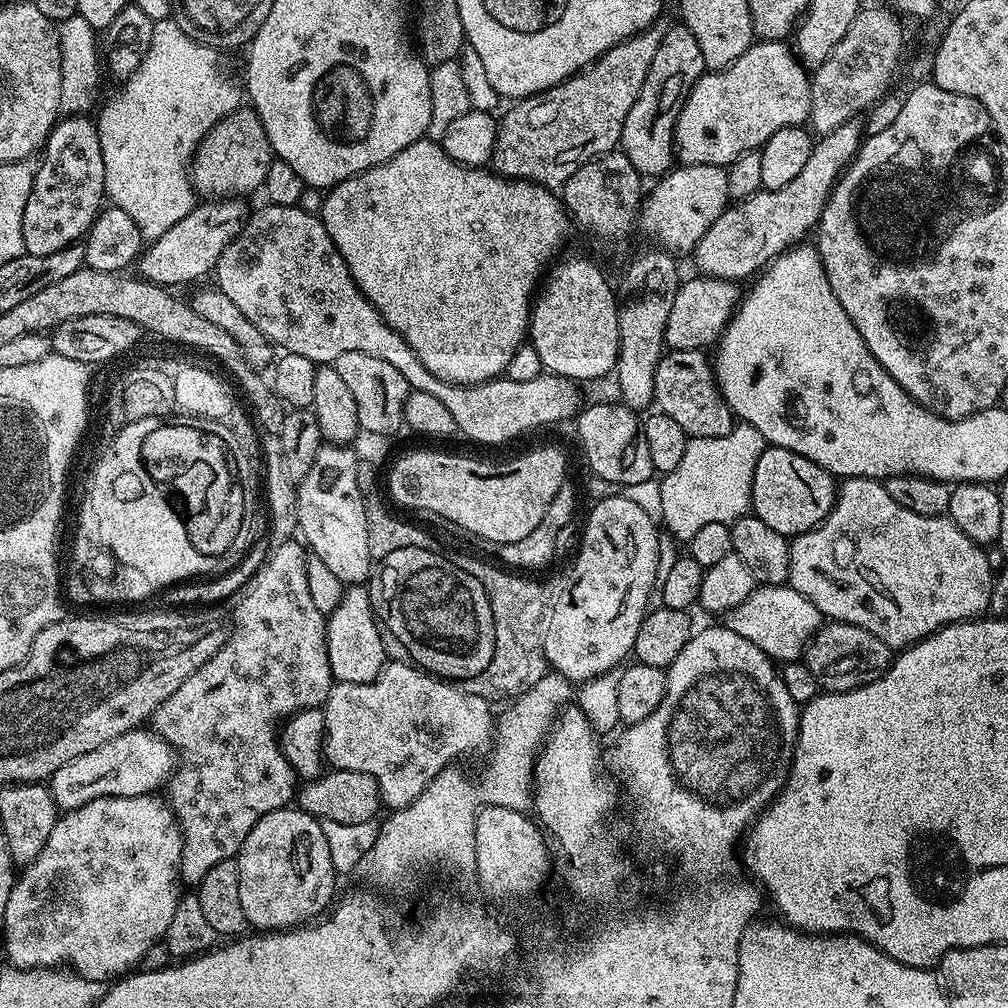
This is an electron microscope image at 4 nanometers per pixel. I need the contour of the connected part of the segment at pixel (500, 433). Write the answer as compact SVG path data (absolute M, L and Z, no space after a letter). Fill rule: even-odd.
M265 203L264 208L260 208L251 213L244 221L244 227L230 242L230 246L226 246L226 250L222 250L222 254L218 258L214 269L215 287L219 288L222 294L226 294L226 298L234 301L234 306L238 306L238 310L242 310L242 314L246 314L246 318L250 318L250 322L254 322L254 326L258 326L258 330L262 330L262 334L277 349L284 352L293 352L294 354L302 354L302 358L310 358L310 362L314 362L318 366L335 365L338 354L346 354L349 350L358 350L361 354L370 354L374 358L382 358L382 362L390 362L390 366L394 366L394 370L398 370L398 374L402 374L402 378L406 378L409 389L422 394L434 394L434 398L438 398L438 402L443 402L447 412L454 417L457 433L468 440L473 440L476 444L508 444L511 440L519 438L523 432L528 432L531 428L540 428L543 424L560 424L563 420L571 421L573 417L581 411L580 392L573 381L568 380L565 376L554 376L545 374L538 378L532 379L530 382L514 382L507 378L497 378L495 380L487 380L484 384L451 384L445 380L440 380L434 374L430 374L430 370L426 370L426 366L422 366L422 360L418 358L418 354L414 354L414 350L410 350L410 346L406 342L406 338L402 338L402 334L398 334L398 330L391 328L389 324L382 318L382 314L378 314L378 310L369 300L364 297L362 290L356 284L354 278L350 274L350 270L346 266L346 262L342 258L342 254L338 254L338 246L334 246L334 242L330 238L330 234L326 234L326 226L320 221L319 215L315 212L307 212L298 206L278 206L277 204Z

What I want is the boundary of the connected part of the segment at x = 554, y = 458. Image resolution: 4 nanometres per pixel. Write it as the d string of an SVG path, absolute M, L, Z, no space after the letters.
M536 448L533 452L528 452L525 456L516 456L513 460L504 460L501 464L491 464L488 460L471 460L468 456L455 456L452 452L408 452L405 456L400 456L392 464L392 469L388 472L388 492L404 508L417 508L420 512L433 512L436 516L441 516L444 520L449 520L452 524L457 524L464 532L469 532L472 536L481 536L484 540L489 540L493 546L499 546L506 542L518 542L518 538L526 538L538 522L542 522L542 514L554 502L554 494L558 494L560 487L566 482L564 476L564 456L556 448Z

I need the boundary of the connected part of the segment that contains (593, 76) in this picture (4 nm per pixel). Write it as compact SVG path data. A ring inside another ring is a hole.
M657 22L652 27L623 40L618 46L603 52L593 64L581 68L576 75L561 84L556 84L541 92L538 96L525 96L515 101L512 109L498 120L496 129L496 145L492 155L491 167L499 175L509 180L532 181L543 188L563 189L564 183L586 162L604 156L619 145L622 124L626 122L626 114L630 114L630 106L638 102L638 94L642 94L642 82L646 82L646 74L650 74L650 65L654 62L654 54L658 54L658 46L666 38L669 25Z

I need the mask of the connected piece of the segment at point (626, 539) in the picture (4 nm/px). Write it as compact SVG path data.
M608 496L605 500L600 500L592 508L592 513L588 516L588 525L584 528L584 541L580 544L580 553L576 556L576 569L573 570L572 585L565 590L559 597L555 597L552 606L552 617L548 623L546 630L546 638L544 639L544 656L549 662L551 671L564 677L569 682L583 682L593 680L596 676L602 676L613 671L612 667L623 658L624 655L629 655L632 652L634 642L638 638L638 630L642 626L644 617L649 611L650 603L648 599L653 599L654 585L658 580L658 572L656 576L656 551L660 548L660 540L656 537L657 521L653 516L643 508L636 500L631 500L628 496Z

